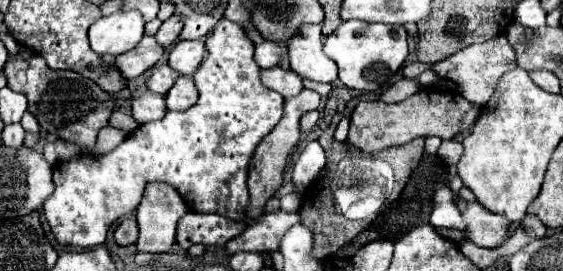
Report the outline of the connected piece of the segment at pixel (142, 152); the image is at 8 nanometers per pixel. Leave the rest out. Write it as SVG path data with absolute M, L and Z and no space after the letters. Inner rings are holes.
M226 17L218 21L214 31L206 37L206 59L194 73L194 83L198 87L200 99L186 111L168 111L160 121L140 125L128 139L124 139L114 151L92 157L84 155L72 161L58 163L54 167L54 185L56 191L46 199L42 211L48 219L52 233L60 245L72 247L98 247L104 243L104 237L110 225L126 213L136 211L144 189L152 181L166 181L172 185L186 205L198 213L218 213L228 219L242 220L248 223L240 235L231 239L225 249L232 255L240 251L274 251L290 225L300 222L298 212L267 213L252 219L246 215L248 205L248 165L258 143L268 135L282 117L282 95L272 89L266 89L260 79L260 67L254 63L254 43L246 37L240 25L228 21Z

